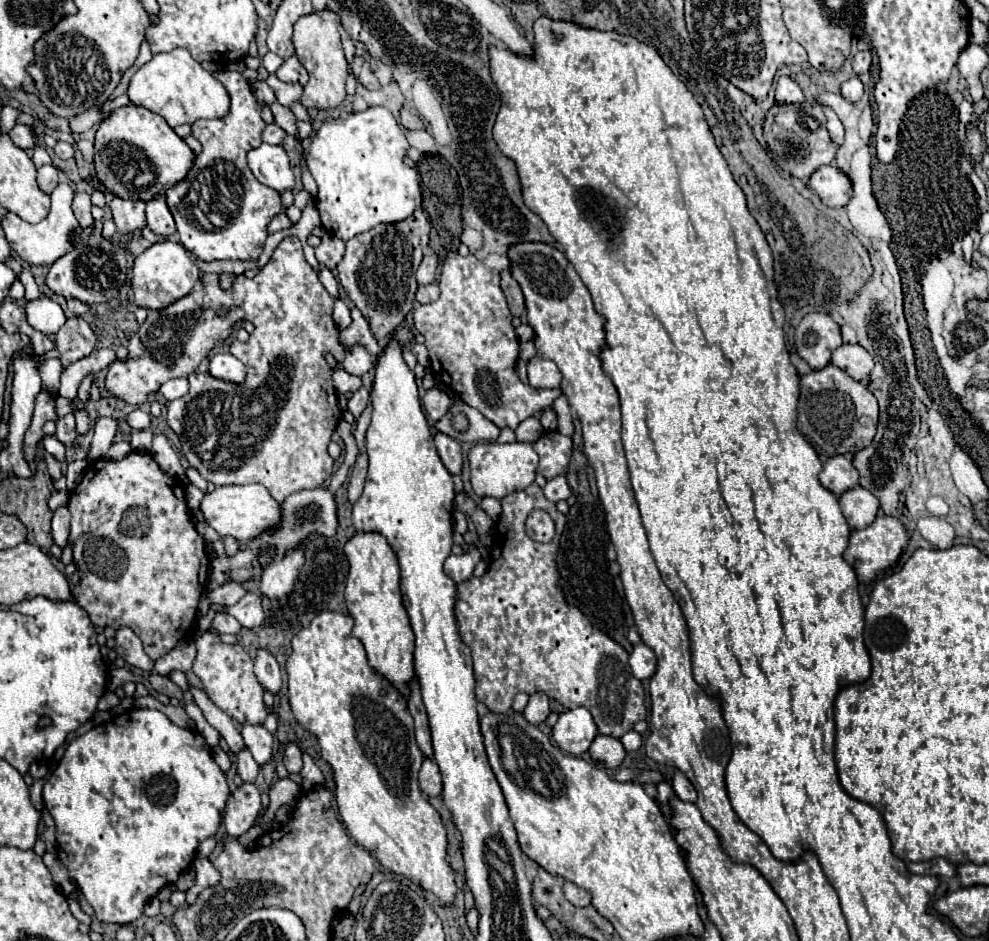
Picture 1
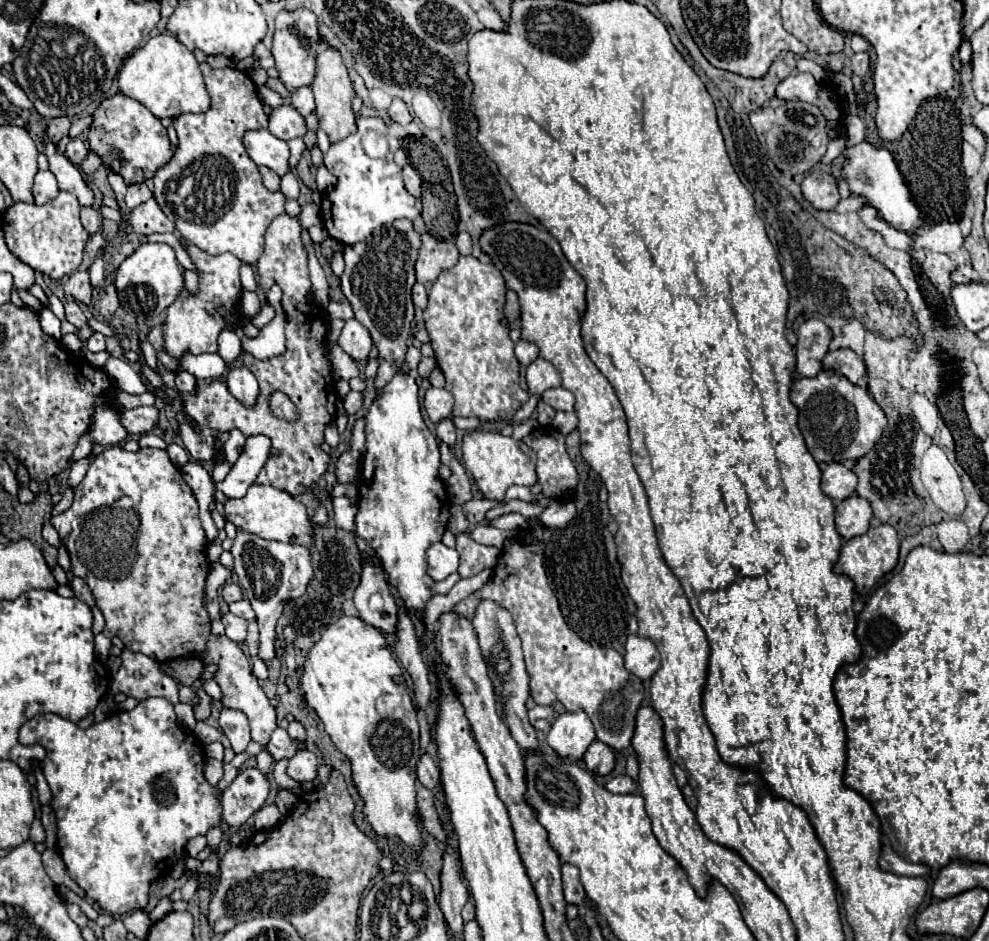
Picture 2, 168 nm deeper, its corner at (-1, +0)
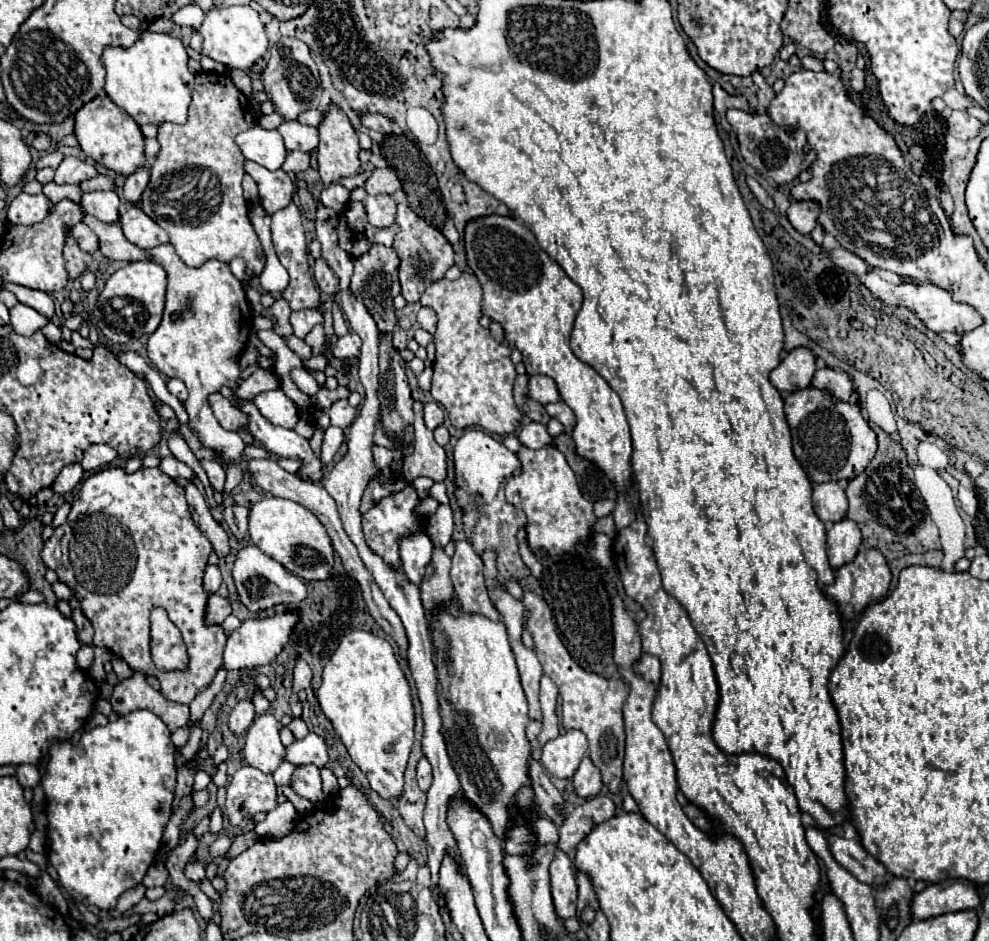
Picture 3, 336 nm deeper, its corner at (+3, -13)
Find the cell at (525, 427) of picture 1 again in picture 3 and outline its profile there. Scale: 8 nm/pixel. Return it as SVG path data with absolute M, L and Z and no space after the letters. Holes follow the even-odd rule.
M533 375L529 379L529 397L539 401L541 405L561 401L557 383L551 377L547 377L547 375Z

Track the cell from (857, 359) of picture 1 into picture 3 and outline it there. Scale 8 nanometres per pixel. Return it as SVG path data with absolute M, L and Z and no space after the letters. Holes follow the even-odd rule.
M829 367L819 369L815 373L811 385L815 389L823 389L823 391L831 393L835 399L841 399L841 401L849 401L851 393L853 393L853 383L849 381L849 375L845 371L833 371Z

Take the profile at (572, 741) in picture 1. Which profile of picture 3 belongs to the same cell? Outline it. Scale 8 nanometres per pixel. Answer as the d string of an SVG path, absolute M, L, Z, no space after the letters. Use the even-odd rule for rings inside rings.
M565 731L543 745L541 761L551 775L571 779L583 757L587 757L587 737L581 731Z

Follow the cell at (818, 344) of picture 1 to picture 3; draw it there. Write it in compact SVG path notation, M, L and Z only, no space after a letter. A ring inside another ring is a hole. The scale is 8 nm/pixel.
M799 347L793 349L769 375L773 387L781 393L793 393L797 389L805 389L811 385L815 373L815 357L809 349Z

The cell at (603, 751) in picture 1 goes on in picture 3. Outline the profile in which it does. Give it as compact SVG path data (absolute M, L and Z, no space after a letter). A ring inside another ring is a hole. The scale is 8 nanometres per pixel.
M585 757L579 765L579 769L575 771L573 775L573 787L575 787L575 793L579 797L595 797L601 787L603 787L603 781L601 781L601 773L599 769L591 763L589 757Z

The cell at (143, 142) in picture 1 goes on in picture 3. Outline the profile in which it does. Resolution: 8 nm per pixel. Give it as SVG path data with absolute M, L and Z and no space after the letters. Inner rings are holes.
M95 97L87 103L83 103L81 109L75 111L75 137L83 149L83 153L91 159L95 159L99 165L119 173L119 175L129 175L137 165L145 165L145 155L143 155L143 143L145 137L139 129L139 125L129 117L121 107L117 107L109 97Z

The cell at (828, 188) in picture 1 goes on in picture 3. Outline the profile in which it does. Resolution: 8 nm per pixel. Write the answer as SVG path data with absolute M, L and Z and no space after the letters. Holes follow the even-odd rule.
M793 201L787 209L787 219L801 235L809 235L813 231L813 227L817 225L819 211L821 209L817 209L817 205L813 205L813 201Z

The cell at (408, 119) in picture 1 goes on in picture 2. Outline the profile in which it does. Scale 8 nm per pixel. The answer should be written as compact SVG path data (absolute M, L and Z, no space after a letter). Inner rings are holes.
M393 98L391 106L389 106L389 116L397 124L409 124L413 120L411 114L409 114L409 110L407 110L407 104L401 102L399 98Z

